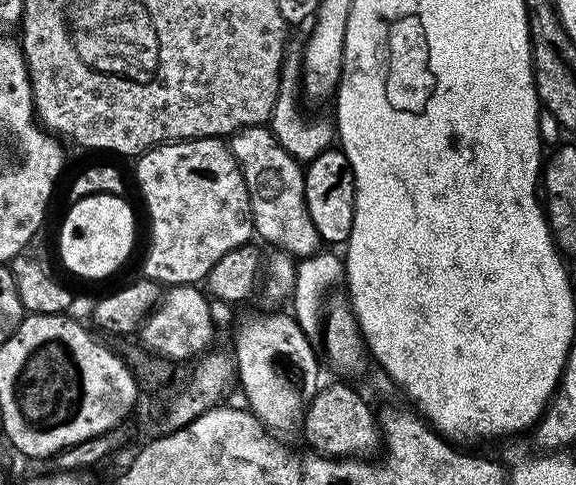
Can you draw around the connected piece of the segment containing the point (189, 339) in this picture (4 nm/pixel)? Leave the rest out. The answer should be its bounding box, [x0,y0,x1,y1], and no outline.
[139,286,213,361]

